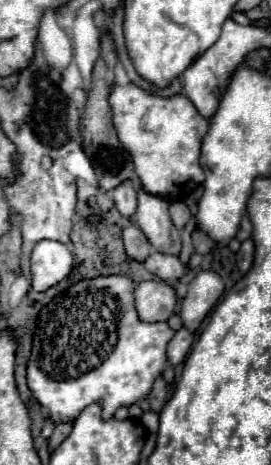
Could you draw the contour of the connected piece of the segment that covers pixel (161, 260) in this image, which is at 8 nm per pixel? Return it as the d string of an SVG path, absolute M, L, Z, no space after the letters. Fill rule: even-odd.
M152 253L146 261L144 267L156 275L158 279L162 279L168 285L174 285L182 275L184 275L184 265L180 263L178 257L174 255L164 255L164 253Z

